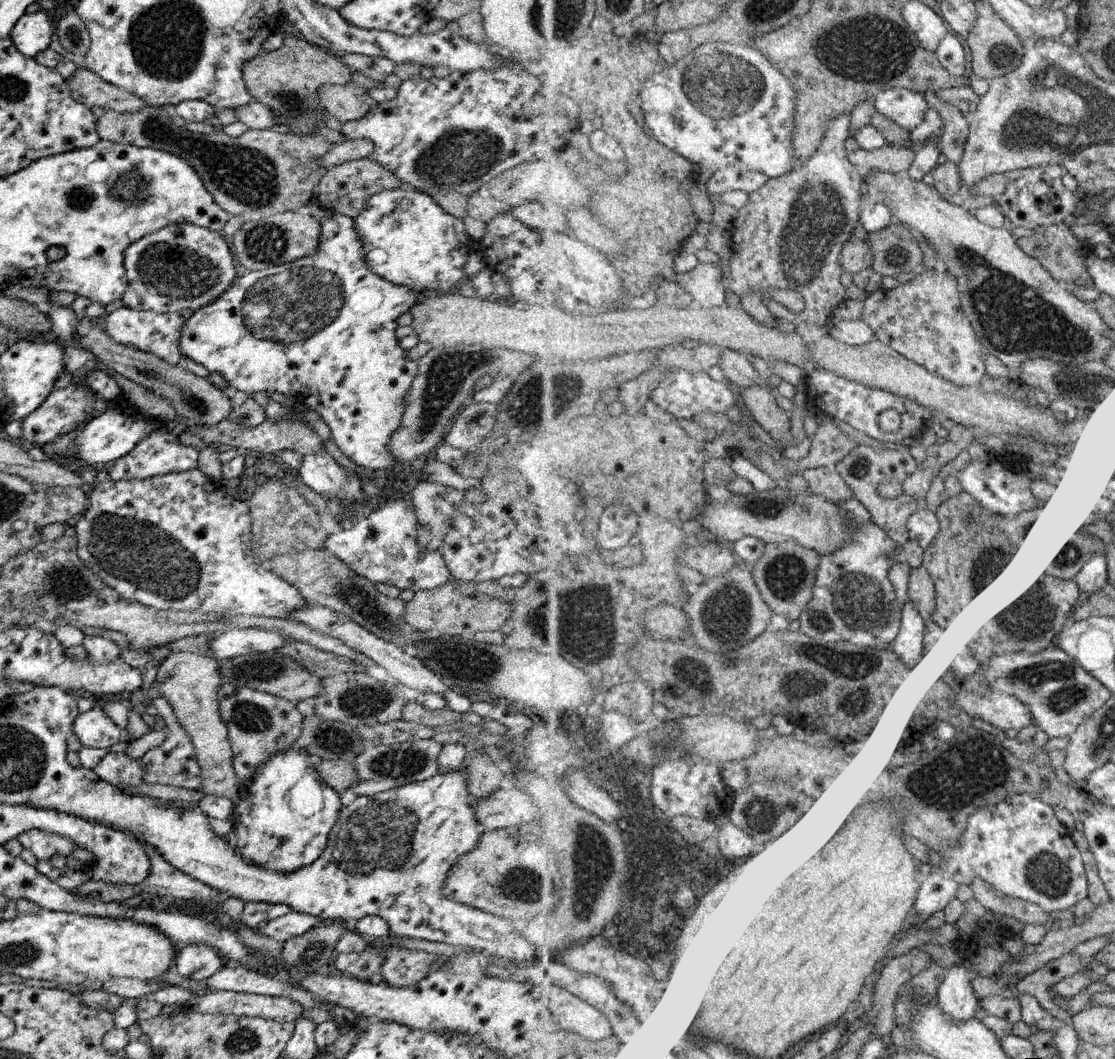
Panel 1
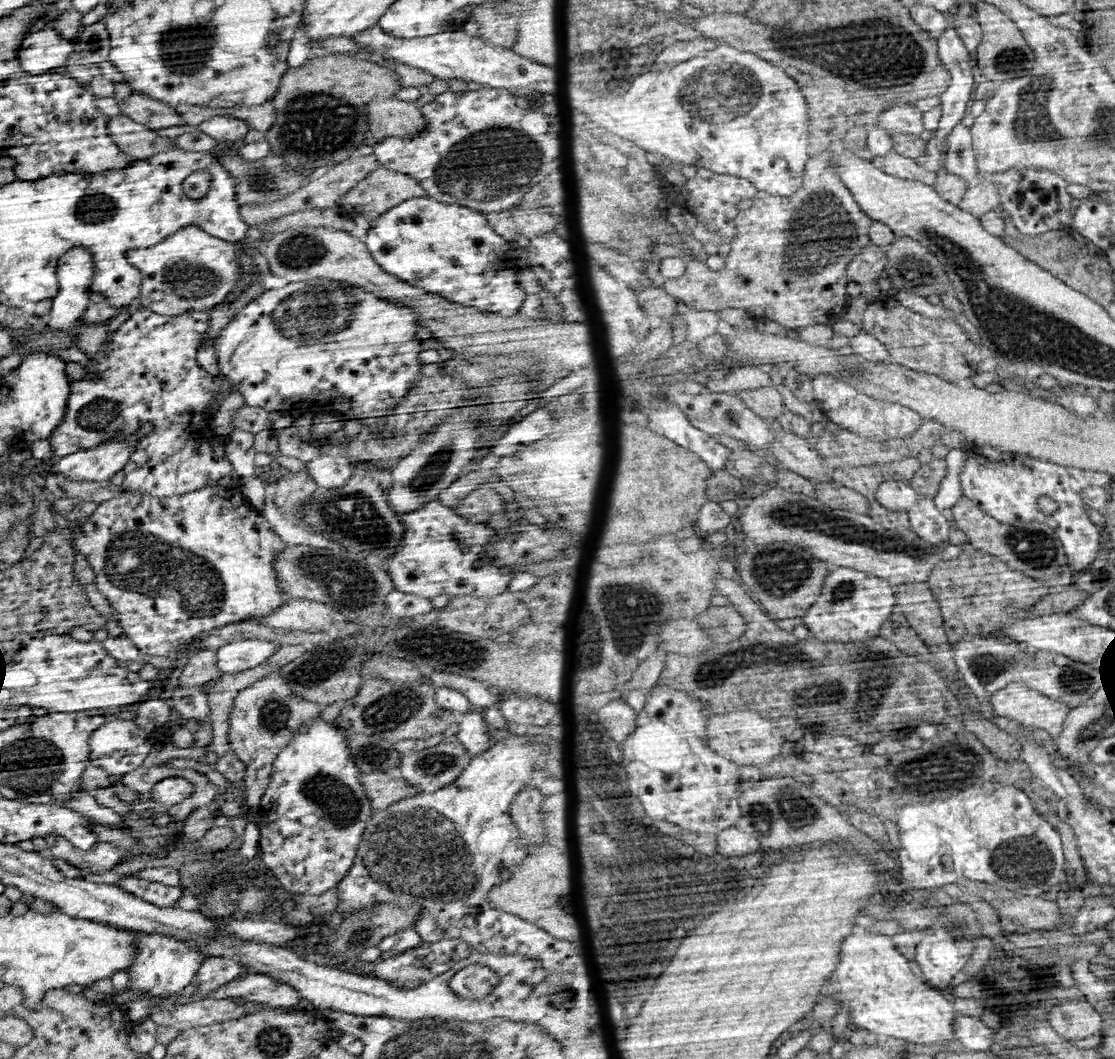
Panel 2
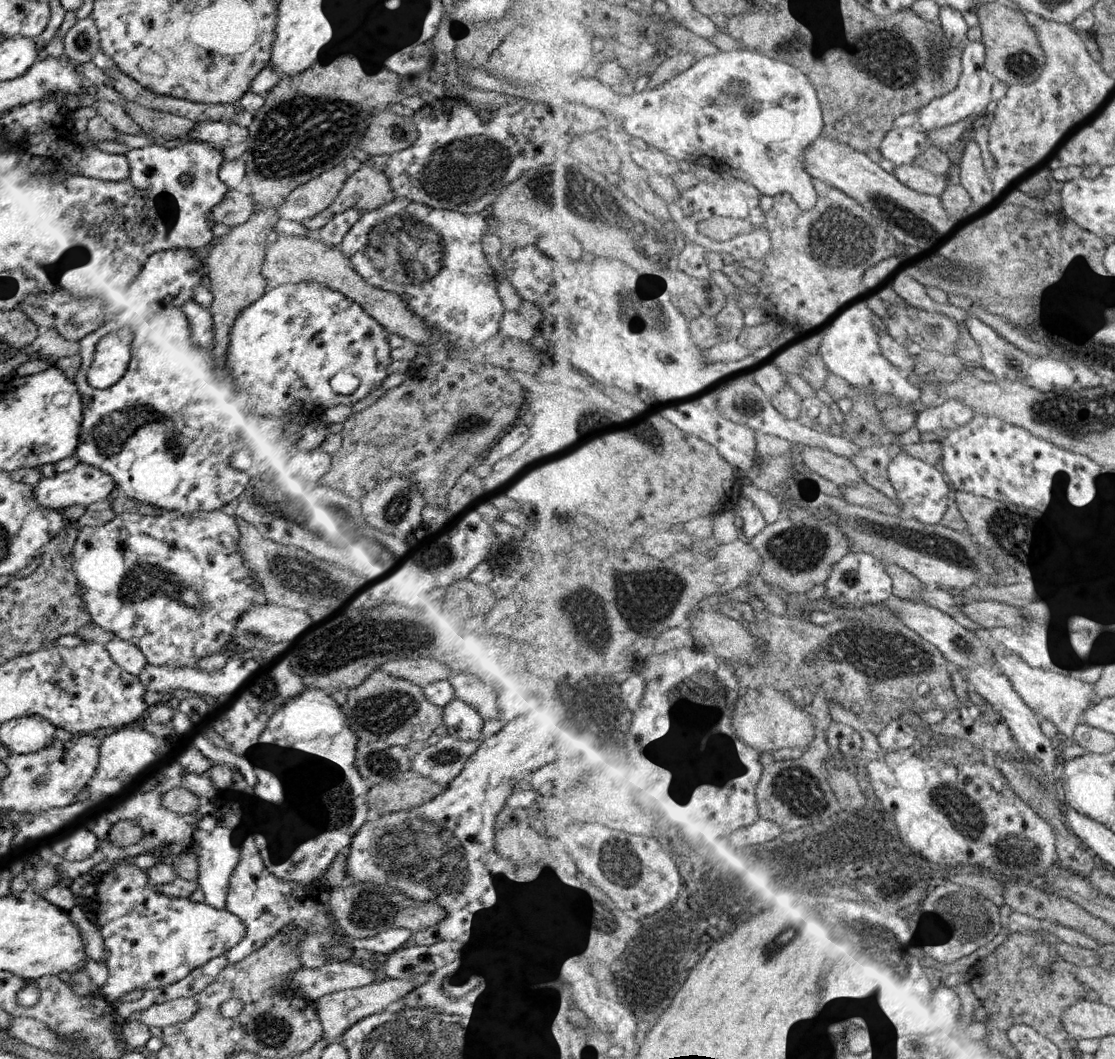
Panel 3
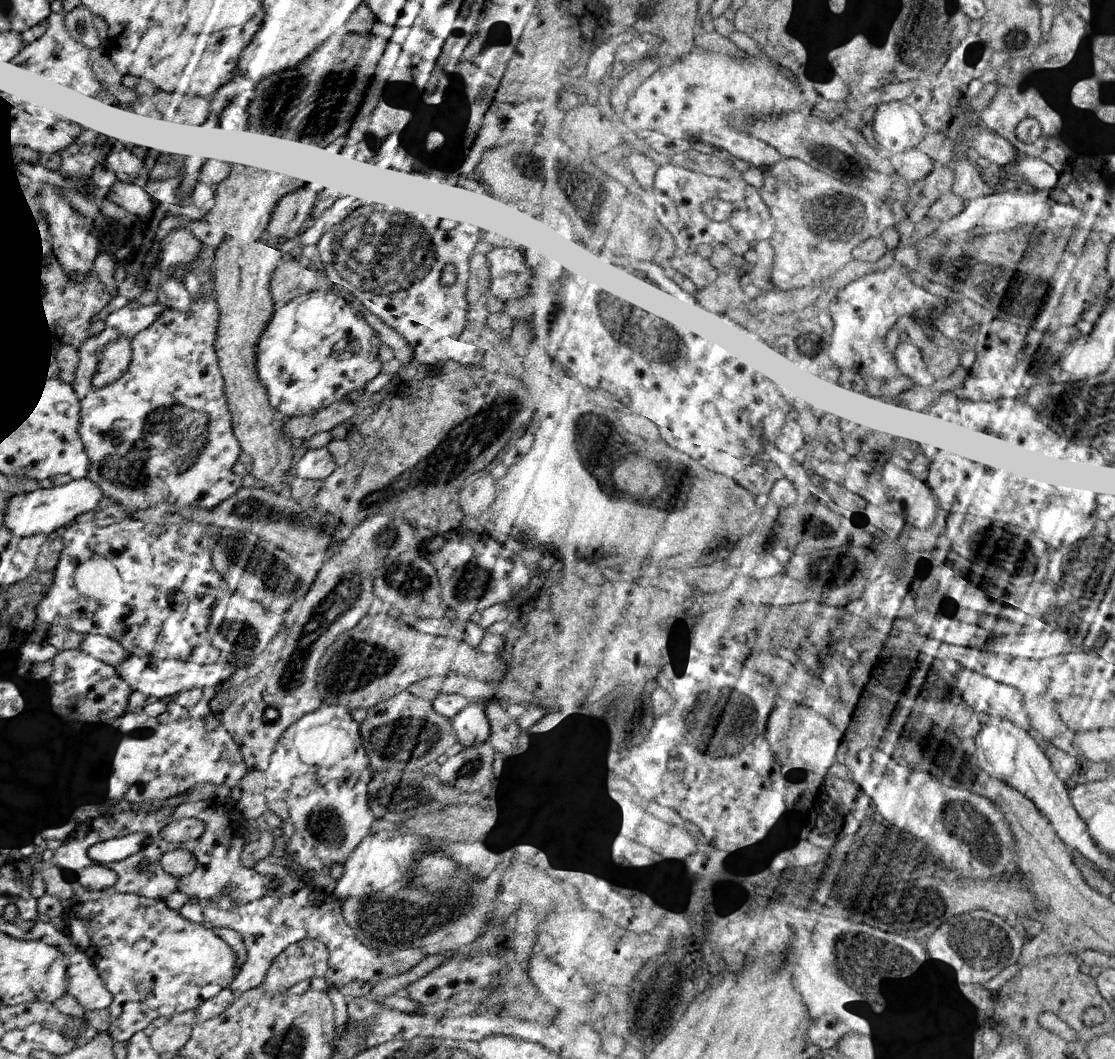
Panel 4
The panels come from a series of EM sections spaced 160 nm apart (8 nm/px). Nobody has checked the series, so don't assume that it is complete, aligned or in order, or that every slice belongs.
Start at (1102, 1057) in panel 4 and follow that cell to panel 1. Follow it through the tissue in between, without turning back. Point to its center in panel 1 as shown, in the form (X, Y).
(1105, 1025)

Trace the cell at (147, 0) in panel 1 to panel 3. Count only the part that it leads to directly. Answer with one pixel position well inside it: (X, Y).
(169, 12)

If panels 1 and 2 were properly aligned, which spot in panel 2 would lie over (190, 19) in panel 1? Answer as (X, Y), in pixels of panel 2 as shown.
(211, 27)

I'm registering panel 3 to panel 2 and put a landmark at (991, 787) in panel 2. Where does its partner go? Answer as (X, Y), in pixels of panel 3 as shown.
(989, 778)

